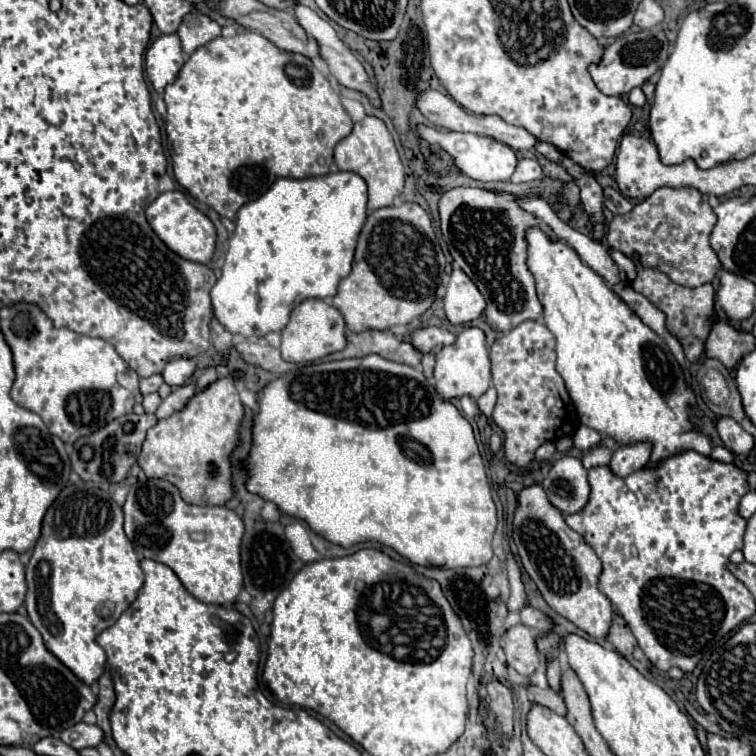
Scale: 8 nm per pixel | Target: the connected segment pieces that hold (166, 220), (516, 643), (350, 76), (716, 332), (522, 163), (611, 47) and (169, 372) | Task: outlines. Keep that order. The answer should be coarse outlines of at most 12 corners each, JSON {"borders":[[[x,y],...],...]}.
{"borders":[[[181,190],[145,210],[177,256],[209,264],[215,226]],[[523,624],[507,630],[507,664],[521,676],[539,668],[531,630]],[[293,6],[299,26],[339,84],[381,106],[363,64],[311,8]],[[715,322],[705,342],[709,358],[733,368],[755,348],[751,332]],[[521,158],[511,182],[533,182],[543,178],[535,158]],[[661,28],[623,34],[587,66],[607,96],[625,96],[669,58]],[[189,358],[171,360],[163,378],[169,386],[183,386],[195,364]]]}

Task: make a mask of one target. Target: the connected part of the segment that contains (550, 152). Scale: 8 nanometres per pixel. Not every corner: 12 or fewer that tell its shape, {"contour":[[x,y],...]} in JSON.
{"contour":[[537,142],[539,154],[551,162],[559,162],[563,158],[557,146],[549,142]]}

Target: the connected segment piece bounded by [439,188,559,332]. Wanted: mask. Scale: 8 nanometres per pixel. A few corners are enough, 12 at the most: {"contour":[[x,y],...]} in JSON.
{"contour":[[451,188],[449,252],[509,332],[541,316],[527,230],[551,226],[521,196]]}

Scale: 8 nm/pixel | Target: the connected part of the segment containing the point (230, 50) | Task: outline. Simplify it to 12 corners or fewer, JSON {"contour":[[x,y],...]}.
{"contour":[[255,32],[167,84],[175,180],[219,216],[327,174],[353,120]]}

